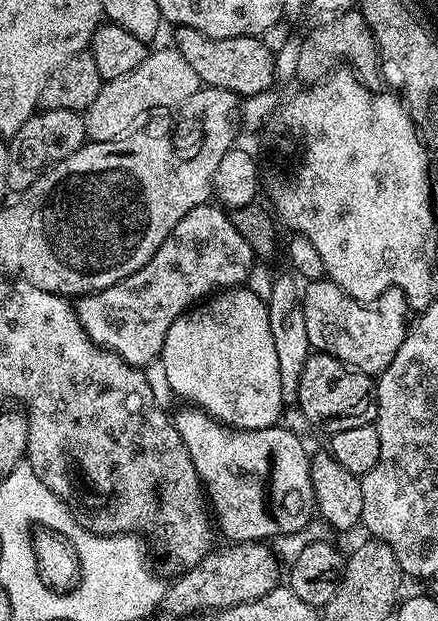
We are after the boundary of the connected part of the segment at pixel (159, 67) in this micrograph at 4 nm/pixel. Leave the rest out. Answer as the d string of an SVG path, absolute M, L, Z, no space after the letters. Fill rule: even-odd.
M167 46L159 52L151 51L136 70L103 83L100 94L96 94L92 106L88 106L84 113L87 137L94 142L121 140L137 125L134 123L145 112L150 112L153 108L177 109L188 98L192 98L192 94L196 94L199 87L196 70L192 70L192 66L184 62L177 50Z

